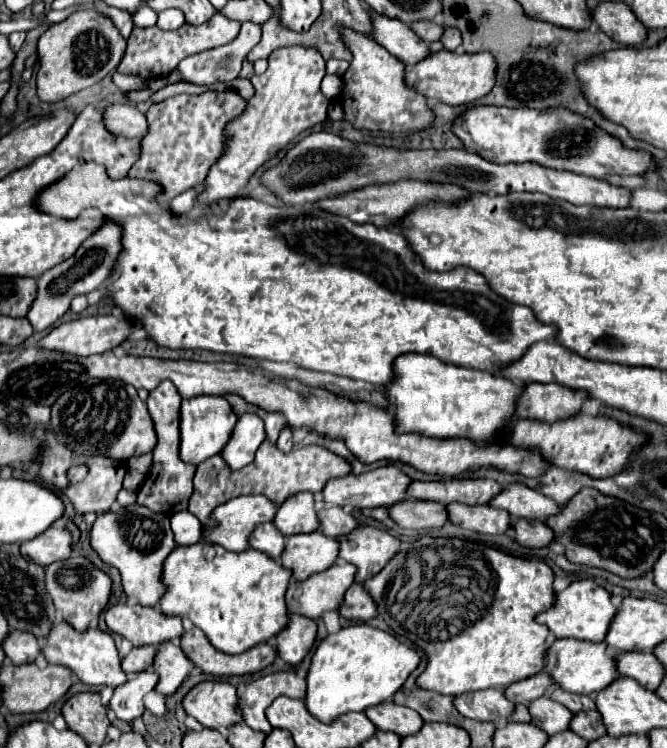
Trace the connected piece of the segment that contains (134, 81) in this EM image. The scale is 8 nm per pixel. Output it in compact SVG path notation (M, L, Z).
M114 72L114 76L112 76L112 80L114 80L114 84L122 90L122 92L130 92L130 90L140 90L140 88L144 88L146 86L146 82L144 80L140 80L140 78L136 78L136 76L126 76L126 74L118 74L118 72Z

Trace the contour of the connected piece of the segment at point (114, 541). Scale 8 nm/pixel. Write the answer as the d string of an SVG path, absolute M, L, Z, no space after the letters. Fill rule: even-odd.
M130 504L126 508L98 514L90 528L90 546L104 564L120 570L122 586L128 598L142 606L156 606L164 586L160 584L160 572L166 556L174 550L174 534L166 514L152 512L146 506Z

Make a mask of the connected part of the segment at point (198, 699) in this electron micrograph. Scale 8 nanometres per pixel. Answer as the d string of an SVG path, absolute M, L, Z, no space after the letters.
M206 680L188 690L182 706L188 716L194 716L202 726L214 730L226 730L230 724L242 722L236 708L236 688L228 682Z

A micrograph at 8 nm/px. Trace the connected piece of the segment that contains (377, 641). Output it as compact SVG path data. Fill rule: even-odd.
M352 624L352 626L340 628L338 632L328 634L312 654L312 662L306 676L306 682L308 682L306 698L304 698L306 710L320 722L332 722L334 718L346 712L364 712L368 706L374 706L384 702L386 698L392 698L394 692L404 684L408 674L418 666L418 662L420 662L418 651L400 644L396 636L384 630L378 630L368 624Z

